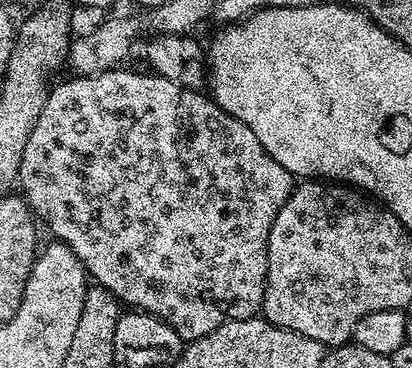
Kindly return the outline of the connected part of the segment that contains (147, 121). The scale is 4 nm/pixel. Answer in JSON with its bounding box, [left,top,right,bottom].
[17,66,293,342]

